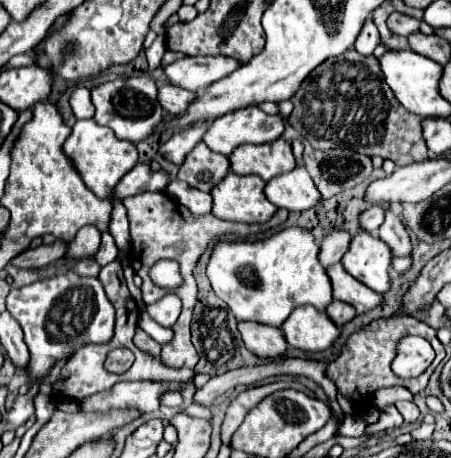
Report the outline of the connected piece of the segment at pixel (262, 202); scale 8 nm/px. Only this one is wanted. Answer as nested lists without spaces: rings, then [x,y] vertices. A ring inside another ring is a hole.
[[[228,172],[228,176],[212,188],[212,214],[222,220],[232,222],[268,222],[272,214],[276,212],[276,206],[268,202],[264,196],[266,182],[260,176],[238,176],[234,172]]]

